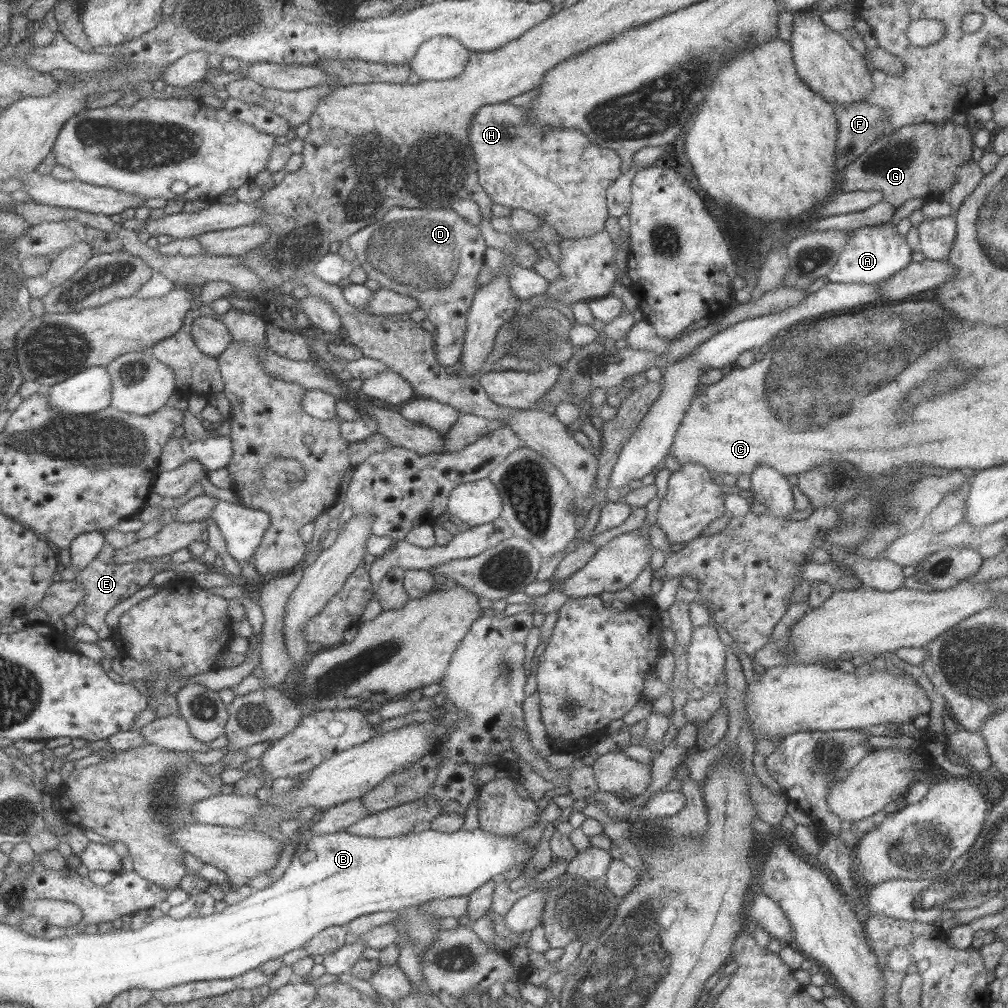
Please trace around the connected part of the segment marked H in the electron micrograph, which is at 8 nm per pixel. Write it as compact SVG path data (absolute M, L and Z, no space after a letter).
M507 102L486 104L471 119L468 126L470 148L478 166L478 183L495 204L507 208L523 208L555 229L562 239L579 239L604 230L608 218L605 190L622 172L620 156L611 149L591 144L576 128L555 127L555 130L526 122L526 108Z

